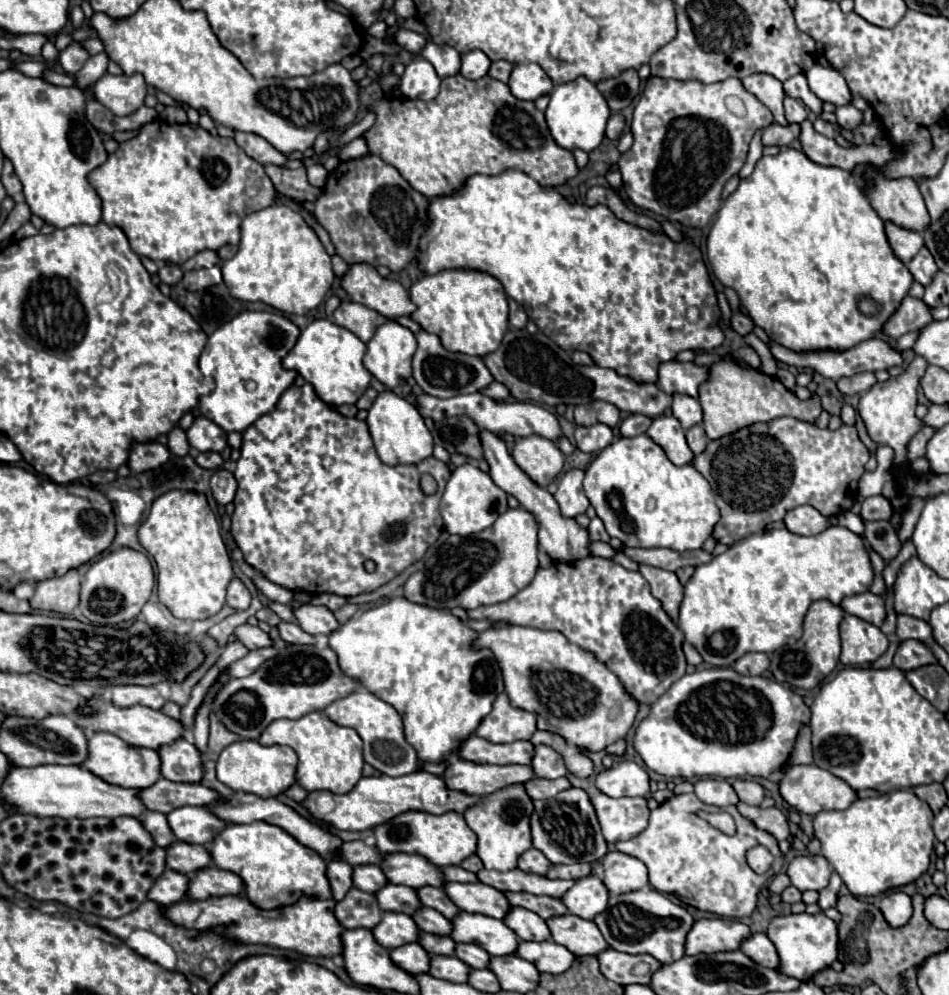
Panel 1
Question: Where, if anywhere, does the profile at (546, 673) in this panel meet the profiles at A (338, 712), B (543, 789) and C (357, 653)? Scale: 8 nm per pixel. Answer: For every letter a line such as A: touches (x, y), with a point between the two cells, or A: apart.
A: apart
B: apart
C: touches (494, 656)

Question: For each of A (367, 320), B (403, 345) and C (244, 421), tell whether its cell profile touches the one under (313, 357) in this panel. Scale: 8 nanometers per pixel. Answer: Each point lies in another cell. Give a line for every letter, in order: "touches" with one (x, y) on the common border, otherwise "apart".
A: touches (348, 330)
B: touches (364, 365)
C: touches (288, 353)

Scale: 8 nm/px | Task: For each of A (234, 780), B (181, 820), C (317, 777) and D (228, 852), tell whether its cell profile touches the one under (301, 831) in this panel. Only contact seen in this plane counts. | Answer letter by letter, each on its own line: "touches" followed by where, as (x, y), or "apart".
A: touches (254, 794)
B: touches (218, 816)
C: apart
D: touches (286, 832)

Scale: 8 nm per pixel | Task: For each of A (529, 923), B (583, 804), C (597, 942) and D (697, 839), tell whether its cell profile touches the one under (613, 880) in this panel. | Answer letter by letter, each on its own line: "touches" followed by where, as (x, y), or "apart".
A: apart
B: touches (604, 855)
C: apart
D: touches (638, 860)

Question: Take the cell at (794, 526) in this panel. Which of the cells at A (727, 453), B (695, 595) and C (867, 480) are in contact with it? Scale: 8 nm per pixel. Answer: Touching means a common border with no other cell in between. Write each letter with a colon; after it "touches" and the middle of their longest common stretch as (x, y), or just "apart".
A: touches (810, 506)
B: touches (805, 535)
C: apart

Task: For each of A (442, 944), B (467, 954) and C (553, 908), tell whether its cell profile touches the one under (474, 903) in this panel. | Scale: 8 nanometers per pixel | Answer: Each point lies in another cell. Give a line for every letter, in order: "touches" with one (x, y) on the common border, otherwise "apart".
A: apart
B: apart
C: touches (507, 898)

